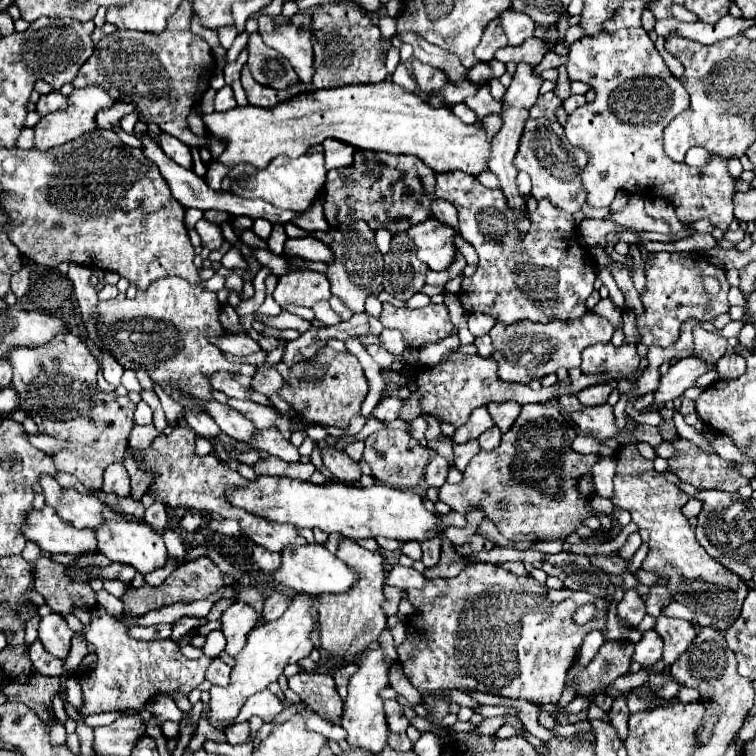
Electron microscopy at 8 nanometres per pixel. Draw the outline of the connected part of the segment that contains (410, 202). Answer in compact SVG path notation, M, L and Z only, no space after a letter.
M357 150L355 152L355 162L349 168L337 168L327 172L327 182L325 182L325 218L329 226L339 226L339 224L351 224L355 220L365 220L373 230L379 230L385 226L391 234L397 230L409 230L413 224L423 222L425 218L431 218L431 202L437 198L435 196L435 172L425 166L419 158L415 156L393 156L387 152L371 152L371 150Z

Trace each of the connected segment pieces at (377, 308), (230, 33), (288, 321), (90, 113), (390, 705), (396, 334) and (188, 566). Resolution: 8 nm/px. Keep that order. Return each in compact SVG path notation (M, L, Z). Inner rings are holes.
M379 286L379 288L377 288L373 294L369 294L367 300L365 300L365 312L371 314L371 316L379 316L379 314L381 314L381 302L379 302L379 298L377 298L381 290L383 290L383 288Z
M221 26L221 30L219 30L217 34L219 34L221 46L223 46L225 50L231 48L231 44L233 44L233 40L235 40L235 36L237 36L237 32L235 32L233 26Z
M282 311L277 316L265 316L263 314L256 314L255 320L260 320L272 328L294 329L299 331L301 334L313 328L311 322L287 311Z
M87 86L87 88L81 88L81 90L73 90L71 96L69 96L69 106L65 110L47 114L33 126L33 130L35 130L35 150L49 150L49 148L61 146L65 142L71 142L85 132L91 132L93 128L97 128L95 114L103 108L113 106L113 102L115 100L105 90L101 90L99 86Z
M385 700L385 716L387 716L387 724L391 732L405 732L405 728L409 726L409 720L403 714L403 706L397 700Z
M385 328L379 338L383 343L383 347L394 355L401 355L406 349L403 335L398 330Z
M201 556L201 558L195 558L191 562L187 560L185 564L181 564L161 586L149 586L149 584L145 584L143 588L129 586L127 592L121 596L121 602L125 604L123 614L129 618L139 618L151 610L157 610L161 606L169 606L175 602L189 603L193 600L203 600L209 594L213 594L215 590L219 590L221 586L223 586L223 574L221 574L219 566L211 558Z

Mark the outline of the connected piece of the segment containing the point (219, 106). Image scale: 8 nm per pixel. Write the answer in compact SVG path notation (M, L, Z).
M223 86L217 92L217 98L215 98L215 110L217 112L225 112L225 110L231 110L235 106L237 106L237 102L235 102L235 96L233 96L231 86Z

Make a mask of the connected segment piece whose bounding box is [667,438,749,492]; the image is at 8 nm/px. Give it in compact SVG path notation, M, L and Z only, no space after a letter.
M685 438L673 440L673 446L677 456L667 460L669 472L673 472L679 480L693 484L697 490L717 488L735 492L749 484L743 476L737 474L737 470L731 468L729 460L723 460L717 454L707 454Z

